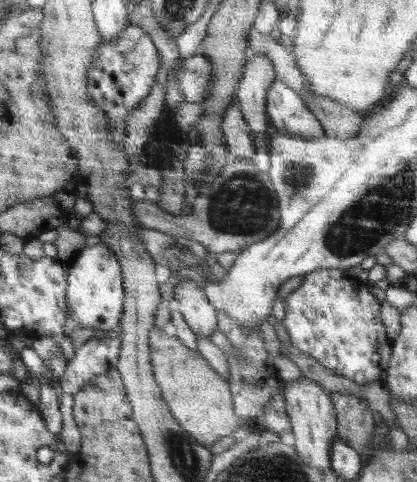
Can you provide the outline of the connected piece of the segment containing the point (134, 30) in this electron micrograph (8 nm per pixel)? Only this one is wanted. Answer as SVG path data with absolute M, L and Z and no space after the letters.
M131 24L117 44L105 44L99 50L99 58L89 74L89 90L97 106L105 108L113 120L113 140L125 140L125 116L129 110L137 108L139 102L149 96L151 88L157 84L157 76L163 66L163 54L157 52L149 34L139 26Z

